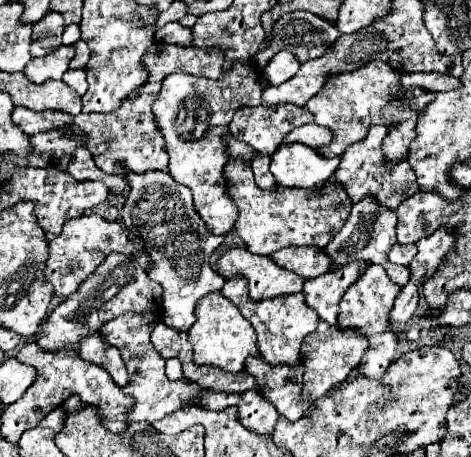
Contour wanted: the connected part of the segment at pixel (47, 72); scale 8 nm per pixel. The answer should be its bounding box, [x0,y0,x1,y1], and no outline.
[23,45,75,85]

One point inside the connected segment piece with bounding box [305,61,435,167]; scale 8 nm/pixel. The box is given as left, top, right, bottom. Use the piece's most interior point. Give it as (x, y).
(347, 104)

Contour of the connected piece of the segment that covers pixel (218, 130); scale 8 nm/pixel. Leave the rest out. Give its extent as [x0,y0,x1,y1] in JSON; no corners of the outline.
[153,59,261,235]

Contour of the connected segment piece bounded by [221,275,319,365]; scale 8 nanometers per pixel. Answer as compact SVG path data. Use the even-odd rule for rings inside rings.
M233 277L227 279L221 293L235 305L239 307L239 311L243 313L243 317L253 325L253 329L257 331L257 345L261 351L261 357L271 363L271 365L293 365L299 361L299 349L301 343L305 339L305 335L313 333L317 329L317 311L309 309L309 305L305 305L305 297L301 297L301 293L295 295L285 295L285 297L273 297L271 301L253 301L249 297L249 289L247 289L247 281L245 277Z

